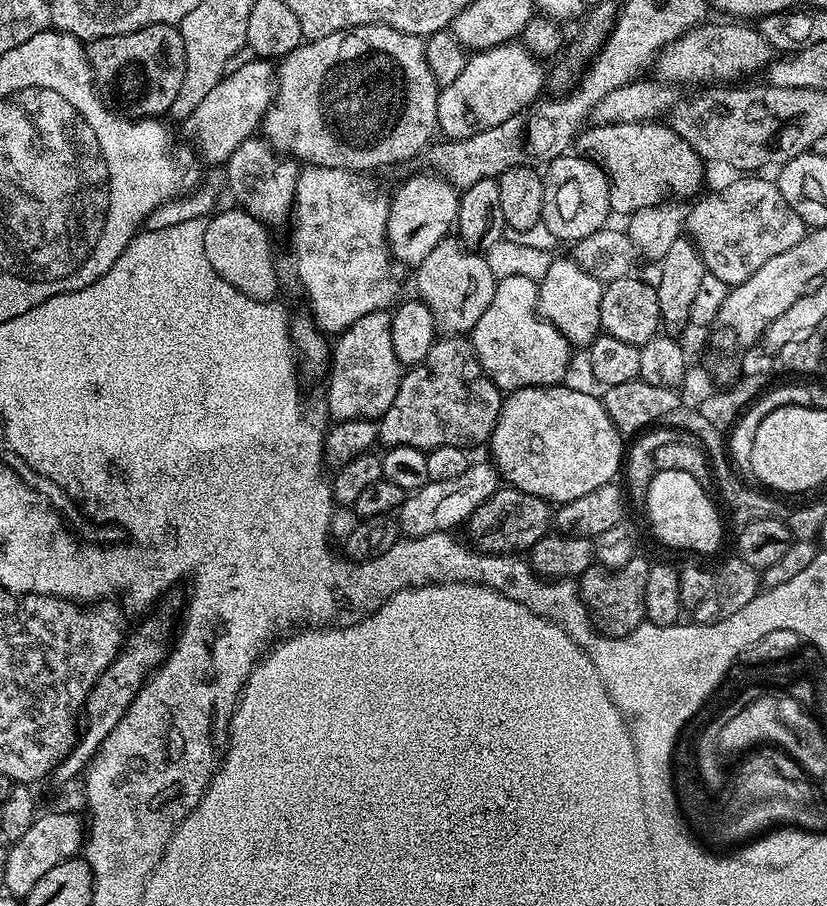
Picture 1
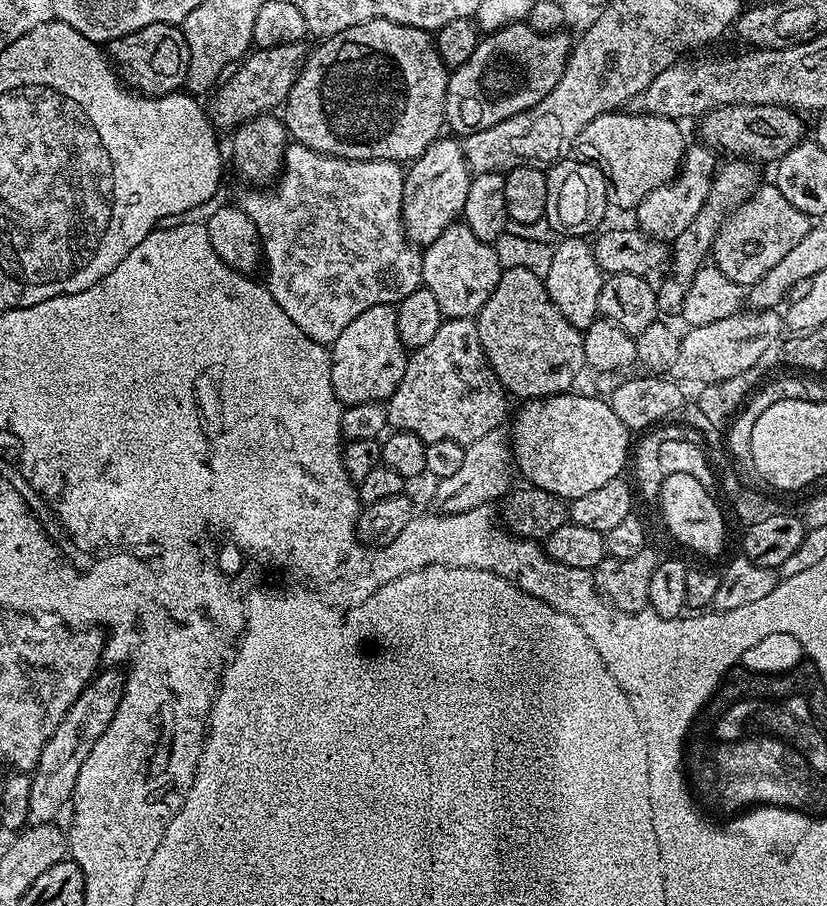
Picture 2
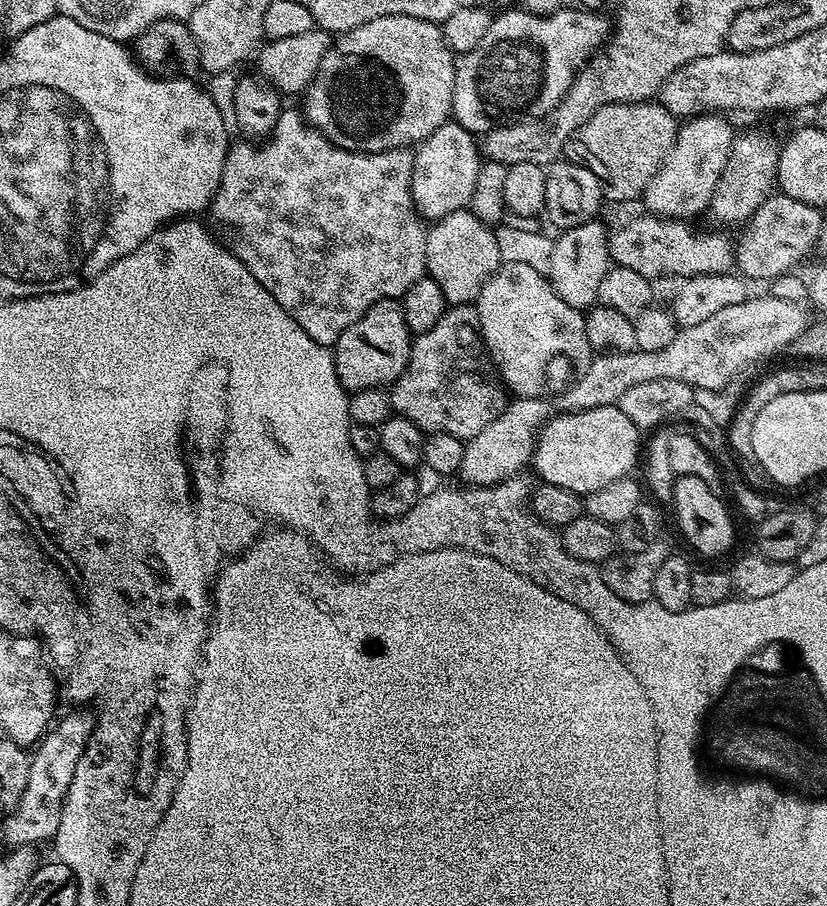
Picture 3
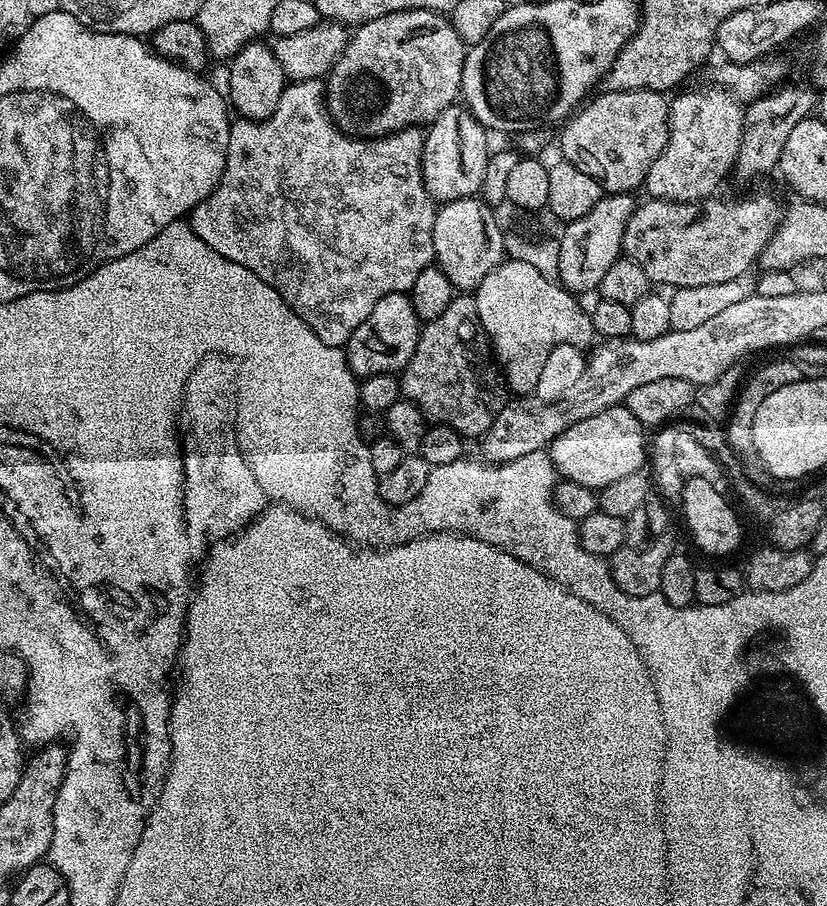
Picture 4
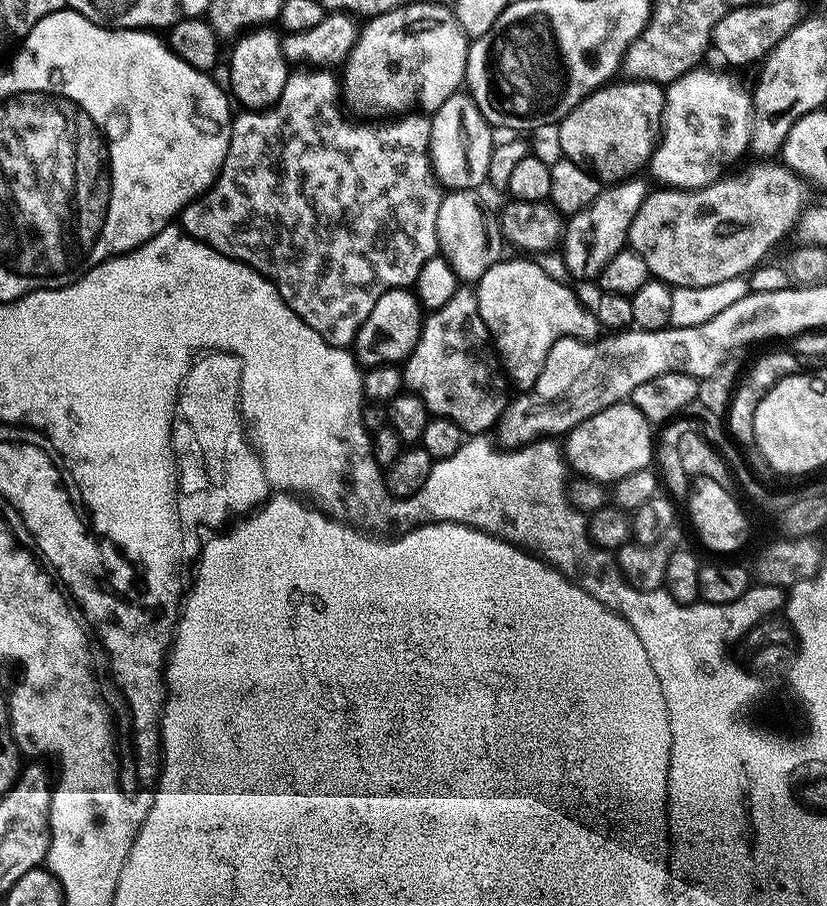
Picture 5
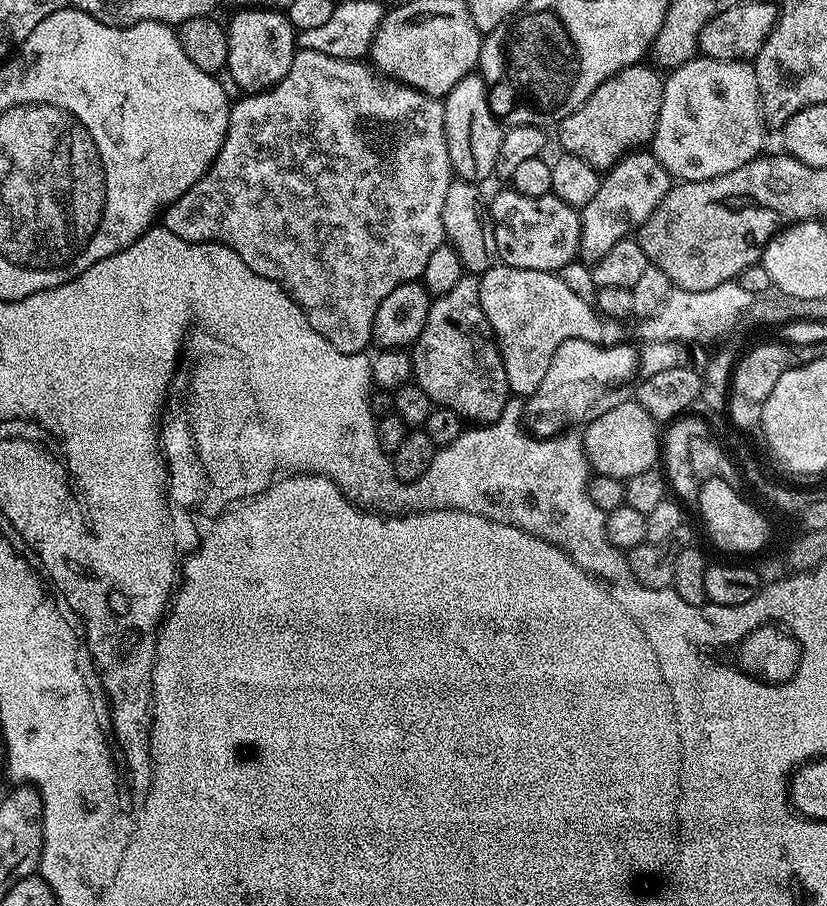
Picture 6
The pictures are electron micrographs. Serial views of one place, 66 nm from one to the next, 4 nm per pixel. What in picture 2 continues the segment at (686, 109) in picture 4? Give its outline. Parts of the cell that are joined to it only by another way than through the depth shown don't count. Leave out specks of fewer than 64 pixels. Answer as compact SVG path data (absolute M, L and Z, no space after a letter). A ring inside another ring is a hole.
M696 142L696 145L689 147L684 154L684 162L680 165L673 180L650 190L642 198L642 202L634 210L636 216L635 223L640 231L647 232L648 235L657 237L665 242L671 242L694 222L694 214L702 210L706 202L706 194L710 194L712 177L715 176L718 167L717 153L703 143Z

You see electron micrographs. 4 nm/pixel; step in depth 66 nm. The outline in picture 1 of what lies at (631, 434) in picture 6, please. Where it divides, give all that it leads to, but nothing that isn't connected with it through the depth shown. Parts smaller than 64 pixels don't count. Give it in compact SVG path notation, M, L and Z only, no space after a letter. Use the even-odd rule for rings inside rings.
M564 387L520 388L507 393L500 401L498 422L490 441L490 460L496 465L501 481L507 487L537 495L553 506L582 498L582 494L590 494L590 490L598 490L598 486L613 483L617 479L616 471L621 471L626 455L625 441L614 422L610 422L610 414L606 414L603 399L599 395L591 396L588 392Z

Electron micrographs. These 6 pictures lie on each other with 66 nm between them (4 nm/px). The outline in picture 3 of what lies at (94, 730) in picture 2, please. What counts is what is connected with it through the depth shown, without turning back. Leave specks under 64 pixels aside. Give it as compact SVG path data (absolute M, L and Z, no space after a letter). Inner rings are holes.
M76 706L73 709L73 712L66 713L64 717L61 715L49 727L44 734L44 739L35 745L34 751L31 753L30 778L26 782L26 791L22 794L18 806L5 815L8 817L4 820L4 840L8 843L9 849L30 848L40 846L43 840L51 841L62 822L64 799L70 790L70 782L74 782L74 770L78 766L78 758L82 758L82 754L92 737L92 731L96 729L96 714L91 707Z

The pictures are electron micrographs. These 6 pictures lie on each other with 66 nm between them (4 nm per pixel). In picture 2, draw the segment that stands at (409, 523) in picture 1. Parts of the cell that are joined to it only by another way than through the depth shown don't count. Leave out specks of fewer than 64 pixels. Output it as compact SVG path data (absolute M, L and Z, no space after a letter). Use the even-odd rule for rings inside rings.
M497 430L486 434L486 438L478 438L478 442L465 447L462 470L457 470L451 478L435 481L436 504L440 507L437 509L444 512L465 512L474 506L503 501L513 487L512 472L514 476L514 457L509 433Z

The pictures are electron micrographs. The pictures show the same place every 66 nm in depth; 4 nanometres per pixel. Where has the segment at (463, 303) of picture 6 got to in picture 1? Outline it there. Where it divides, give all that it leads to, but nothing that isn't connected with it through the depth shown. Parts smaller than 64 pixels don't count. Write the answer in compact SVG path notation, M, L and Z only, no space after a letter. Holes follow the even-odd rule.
M464 334L441 335L424 361L401 375L398 394L378 421L379 443L425 450L438 446L473 450L479 444L487 445L498 422L501 399L500 388L482 370L471 339Z

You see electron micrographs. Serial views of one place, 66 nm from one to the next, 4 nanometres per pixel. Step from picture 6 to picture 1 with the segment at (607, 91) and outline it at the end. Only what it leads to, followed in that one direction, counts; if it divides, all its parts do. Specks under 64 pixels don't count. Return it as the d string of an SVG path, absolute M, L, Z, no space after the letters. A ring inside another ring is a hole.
M635 120L621 124L592 124L575 137L574 152L577 156L585 156L586 159L593 160L604 169L604 173L608 176L612 212L620 215L621 218L627 218L633 212L655 204L684 198L680 196L695 197L701 191L700 183L704 180L705 161L701 160L697 152L685 140L678 138L678 134L674 134L674 130L664 122Z

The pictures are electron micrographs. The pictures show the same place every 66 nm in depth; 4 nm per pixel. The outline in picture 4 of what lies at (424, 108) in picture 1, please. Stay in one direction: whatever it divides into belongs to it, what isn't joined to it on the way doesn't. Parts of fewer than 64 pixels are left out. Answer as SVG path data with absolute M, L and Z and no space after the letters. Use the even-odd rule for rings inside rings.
M402 10L374 18L351 33L346 50L326 77L328 115L340 131L357 138L379 138L404 128L428 126L448 107L457 103L466 45L452 28L445 13Z

